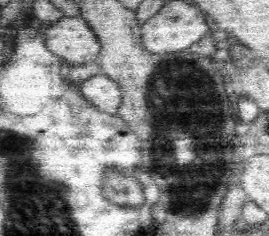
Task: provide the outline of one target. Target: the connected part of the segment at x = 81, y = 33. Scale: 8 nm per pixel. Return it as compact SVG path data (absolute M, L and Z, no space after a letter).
M63 17L42 29L47 48L69 64L85 64L97 60L100 44L90 25L81 17Z

